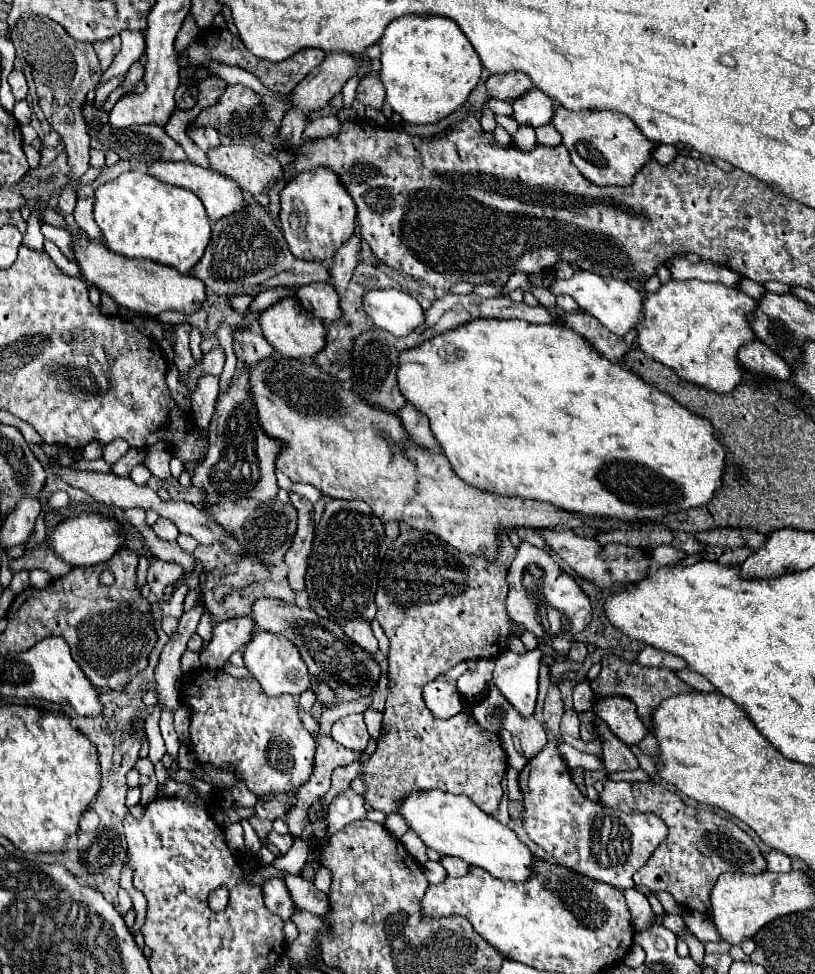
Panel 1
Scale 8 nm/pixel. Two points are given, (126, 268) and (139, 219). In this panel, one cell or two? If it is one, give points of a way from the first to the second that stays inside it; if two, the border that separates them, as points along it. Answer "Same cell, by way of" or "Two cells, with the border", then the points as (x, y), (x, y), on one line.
Two cells, with the border (103, 242), (105, 242), (108, 249), (111, 249), (114, 253), (122, 254), (124, 257), (147, 259), (160, 265), (170, 266), (182, 273)

